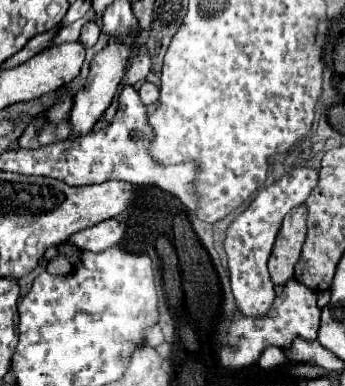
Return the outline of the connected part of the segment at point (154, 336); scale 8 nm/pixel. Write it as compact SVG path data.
M153 326L153 330L151 330L151 328L147 330L145 344L149 344L149 346L157 348L157 346L159 346L159 344L163 344L163 342L165 342L165 338L163 338L163 332L161 332L161 328L159 328L159 326Z

